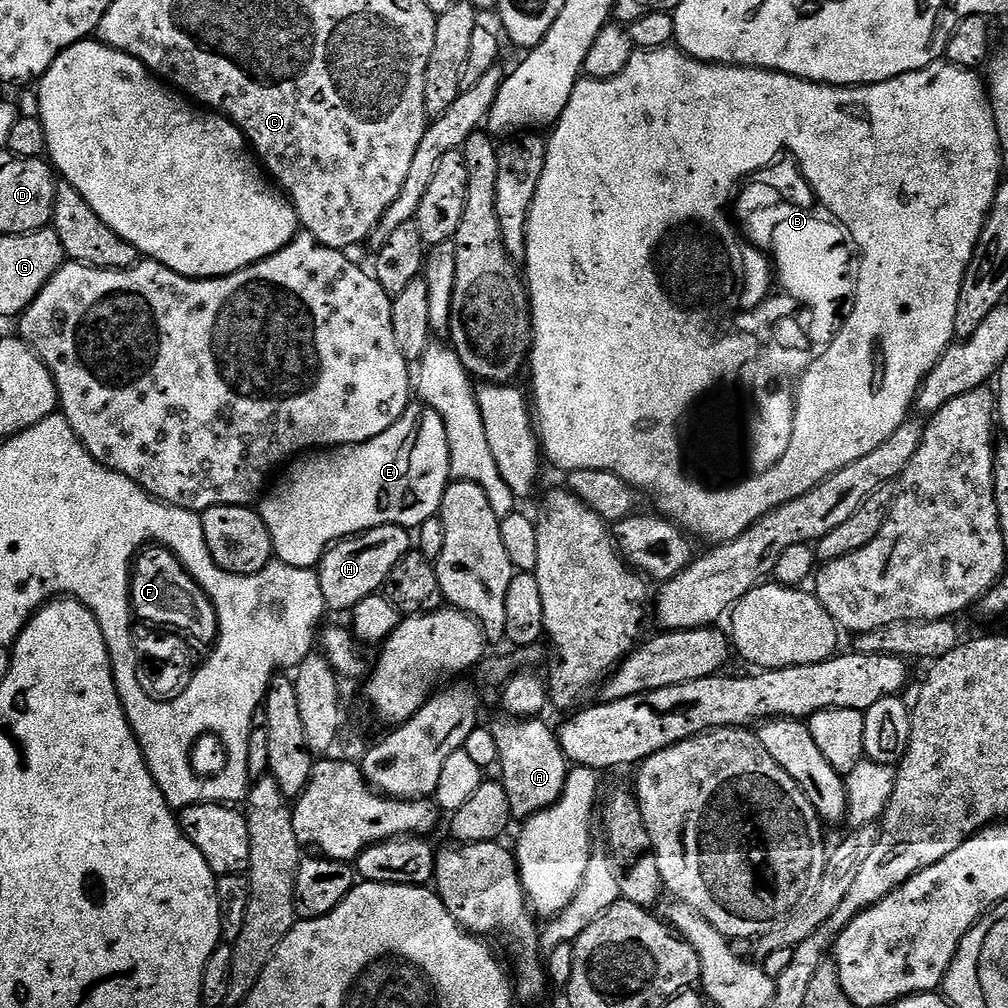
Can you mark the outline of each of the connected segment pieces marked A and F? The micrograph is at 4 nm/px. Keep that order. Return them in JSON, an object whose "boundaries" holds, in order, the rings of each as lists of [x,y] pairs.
{"boundaries":[[[[524,718],[519,722],[508,722],[512,724],[491,725],[490,728],[492,737],[496,739],[498,754],[500,755],[498,768],[499,771],[504,771],[502,783],[506,790],[506,798],[510,798],[510,810],[513,817],[520,822],[557,804],[568,781],[570,762],[564,757],[559,735],[554,731],[554,728],[548,724],[543,724],[542,721],[543,719],[540,718]]],[[[176,544],[153,545],[152,564],[144,565],[143,559],[133,561],[131,570],[124,572],[124,600],[128,600],[128,612],[132,620],[134,634],[142,634],[145,638],[160,638],[160,634],[166,634],[166,639],[176,640],[178,644],[184,644],[182,650],[188,650],[186,656],[190,656],[190,676],[196,676],[196,672],[204,672],[207,663],[212,663],[213,656],[219,652],[222,639],[223,619],[218,614],[218,606],[215,599],[202,590],[202,586],[192,576],[187,568],[183,567],[183,555],[176,549]]]]}

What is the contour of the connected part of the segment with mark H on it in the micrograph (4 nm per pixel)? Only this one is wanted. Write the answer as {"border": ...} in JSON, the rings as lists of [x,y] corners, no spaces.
{"border":[[[387,524],[350,536],[333,544],[319,562],[318,571],[322,582],[322,598],[329,609],[351,613],[362,598],[377,595],[383,589],[390,570],[404,561],[414,548],[414,536],[409,529],[397,524]]]}

